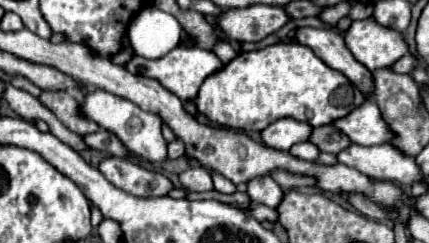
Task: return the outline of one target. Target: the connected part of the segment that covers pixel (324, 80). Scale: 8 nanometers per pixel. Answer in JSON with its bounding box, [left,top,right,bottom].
[194,43,364,133]

